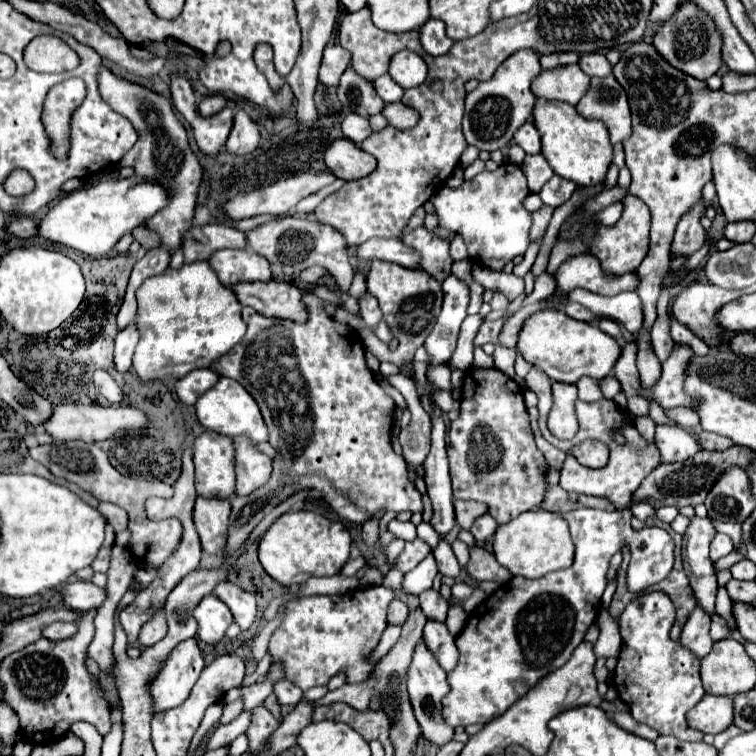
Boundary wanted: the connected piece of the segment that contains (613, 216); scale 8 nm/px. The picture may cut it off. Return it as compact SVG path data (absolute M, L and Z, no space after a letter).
M617 202L617 204L611 204L611 206L607 206L605 210L601 210L599 214L597 214L597 220L601 222L601 224L615 224L617 220L619 220L619 216L621 216L621 210L623 210L623 204L621 202Z

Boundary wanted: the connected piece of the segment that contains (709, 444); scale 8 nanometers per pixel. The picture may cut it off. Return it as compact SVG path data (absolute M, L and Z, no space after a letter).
M699 432L697 442L703 450L727 450L733 446L733 440L719 434L711 434L711 432Z

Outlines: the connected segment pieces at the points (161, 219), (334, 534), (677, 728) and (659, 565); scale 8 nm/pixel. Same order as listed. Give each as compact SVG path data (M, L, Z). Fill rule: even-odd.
M101 66L99 70L99 92L101 98L119 114L127 116L131 120L131 124L135 126L139 138L135 142L135 146L121 158L119 168L123 166L133 166L137 176L143 178L155 178L157 182L161 182L165 188L169 188L173 192L173 198L169 202L169 206L165 206L161 212L157 212L153 218L149 218L147 228L155 230L161 238L163 238L163 246L149 250L141 260L135 262L119 314L117 314L117 328L123 330L125 326L135 322L137 316L137 300L135 300L135 290L151 276L163 274L169 266L169 250L179 248L181 246L181 236L183 232L187 232L191 228L191 218L195 214L195 206L197 206L197 188L201 184L201 164L199 158L195 156L195 152L189 146L189 138L187 138L187 130L185 126L179 122L179 118L175 116L173 104L169 98L141 86L135 82L129 82L121 76L115 76L111 70L107 70L105 66Z
M287 512L287 514L279 516L271 524L271 528L263 534L263 538L259 542L259 560L265 568L265 572L273 580L281 582L283 586L291 586L291 584L305 584L311 576L339 574L349 558L349 550L351 550L351 536L341 522L331 522L325 516L315 514L315 512Z
M661 590L645 592L625 606L619 616L623 640L617 668L613 672L613 684L637 722L655 728L659 734L671 734L679 740L697 742L703 738L703 732L689 728L685 714L705 696L699 678L701 658L669 638L673 620L675 606Z
M579 508L563 514L575 540L575 562L567 570L549 572L545 578L529 580L511 578L483 606L469 614L463 632L455 644L459 650L457 666L447 672L451 692L443 698L443 718L449 726L485 724L491 716L503 714L511 704L527 694L535 682L561 668L583 642L597 610L601 610L601 594L607 586L609 560L623 548L631 550L627 586L641 592L661 582L673 568L673 540L661 528L633 530L629 510L595 510ZM545 618L545 630L541 624ZM543 656L543 664L541 664Z

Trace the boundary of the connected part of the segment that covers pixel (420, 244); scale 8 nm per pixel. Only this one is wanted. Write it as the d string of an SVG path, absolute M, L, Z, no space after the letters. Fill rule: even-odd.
M415 228L403 236L403 242L421 254L421 268L439 282L451 274L453 260L449 258L449 242L437 238L425 228Z

